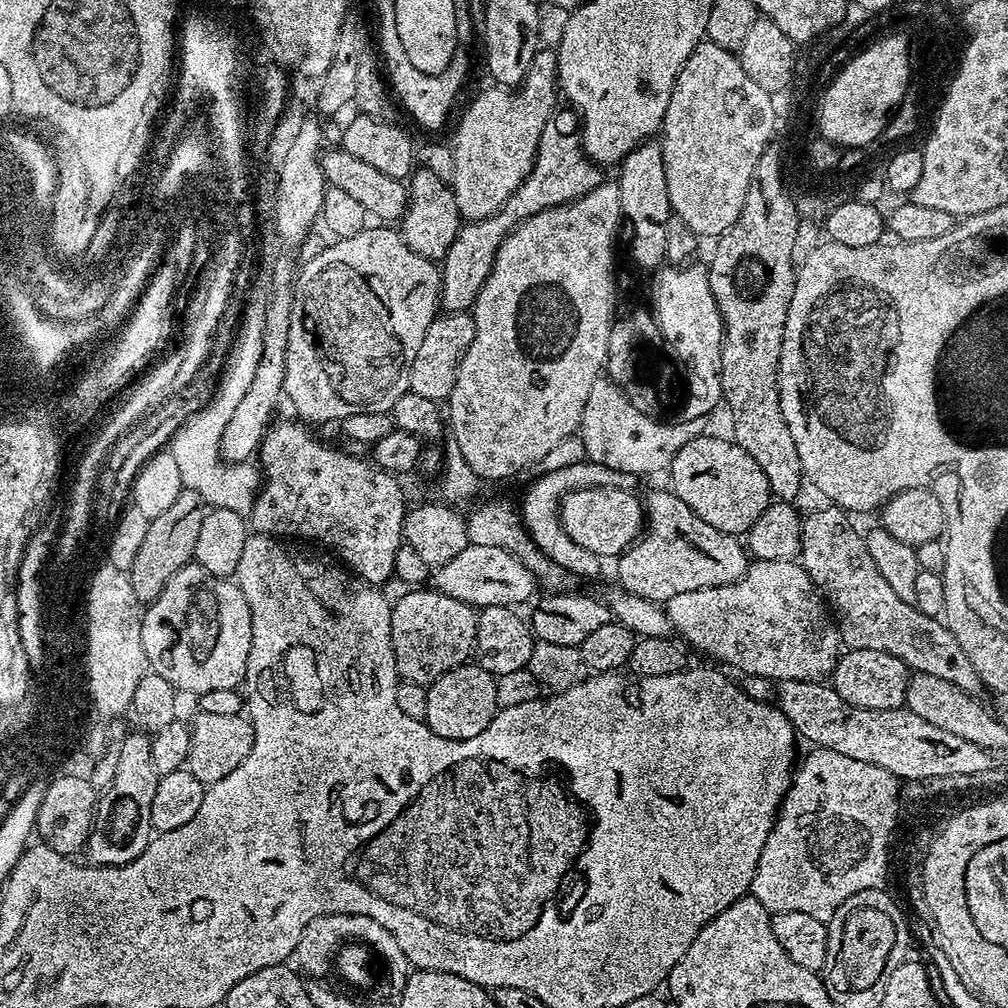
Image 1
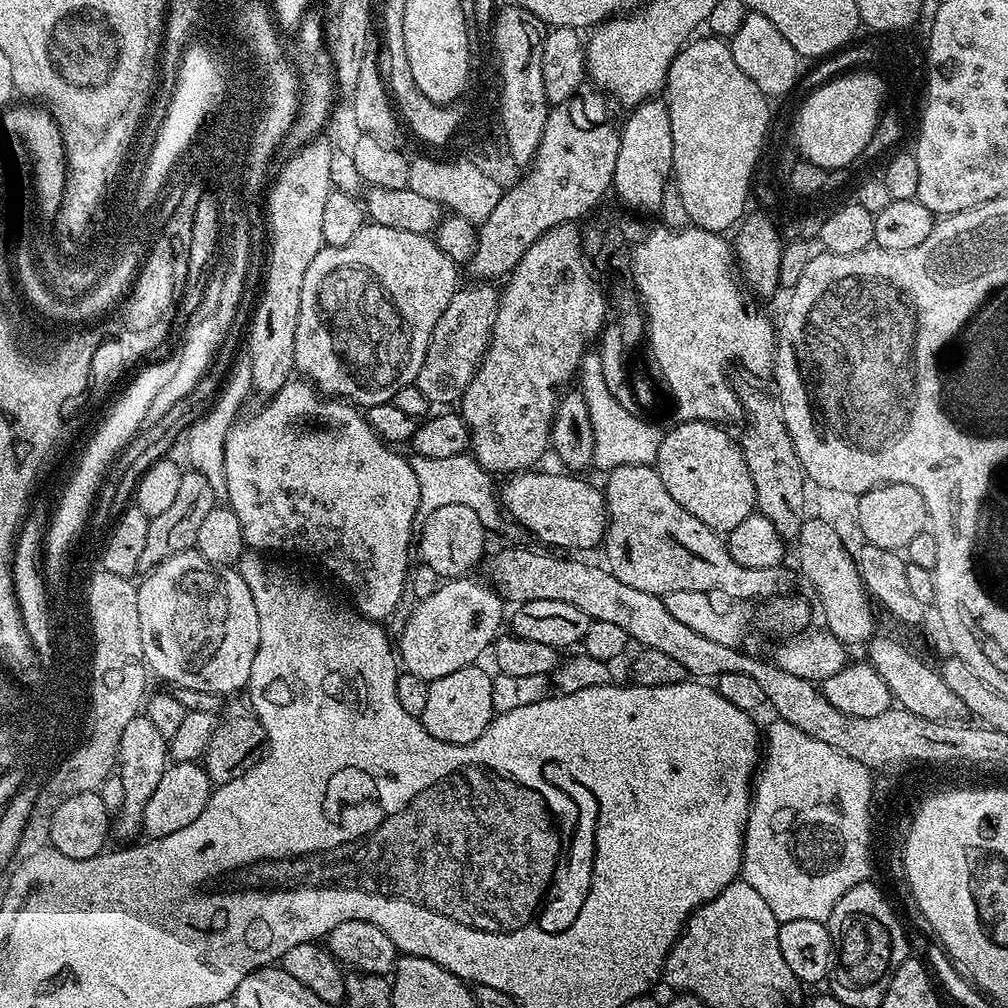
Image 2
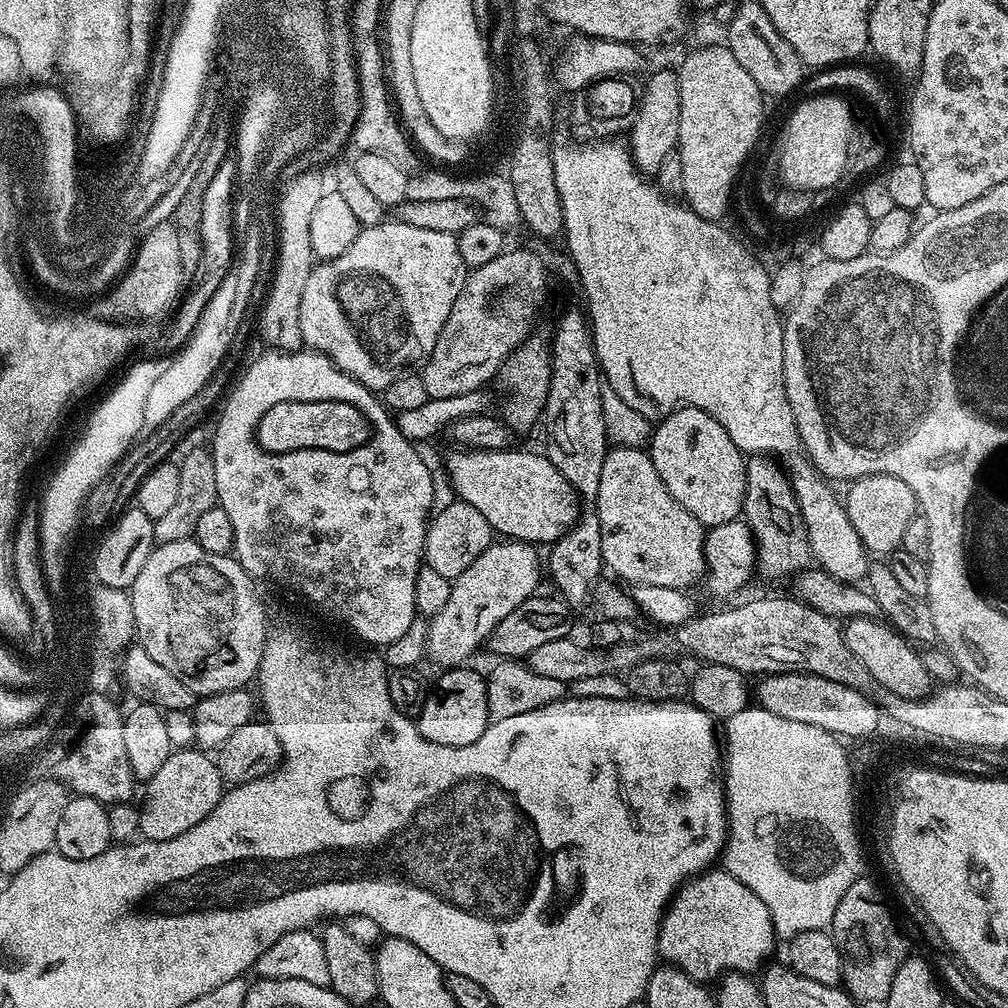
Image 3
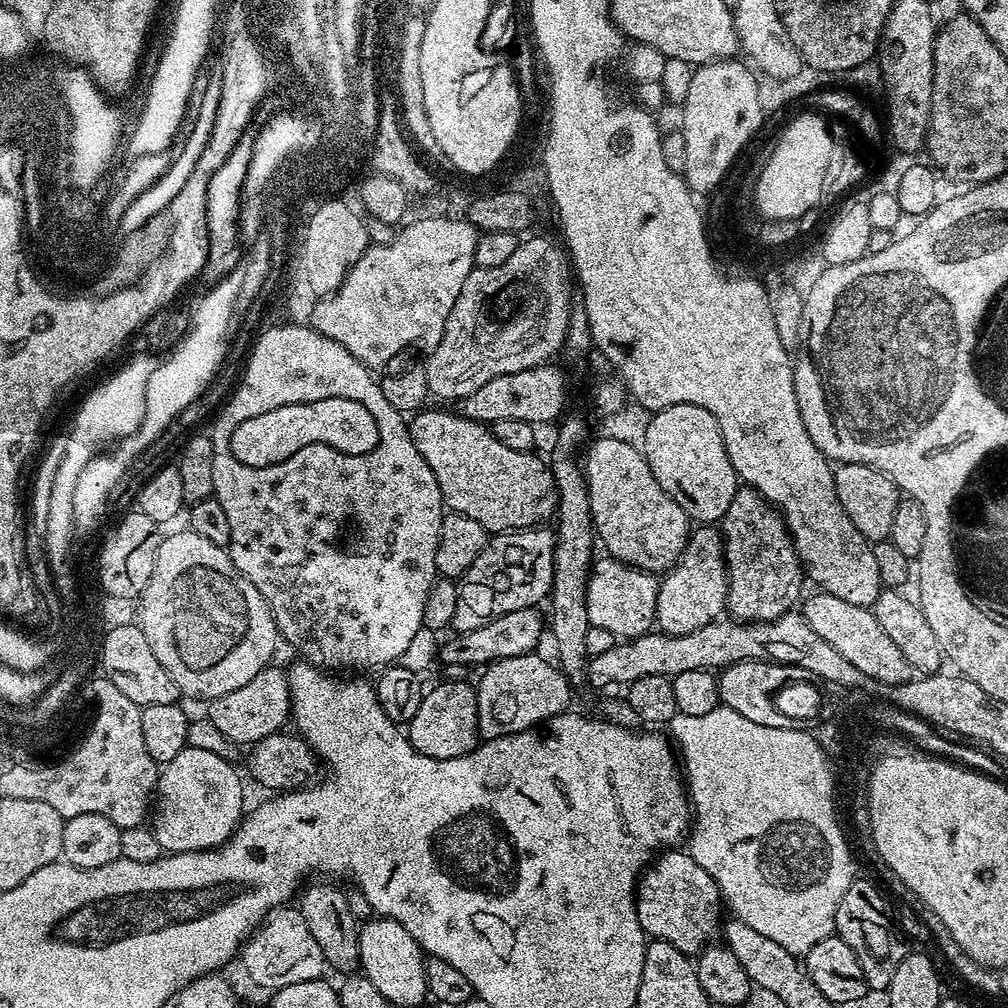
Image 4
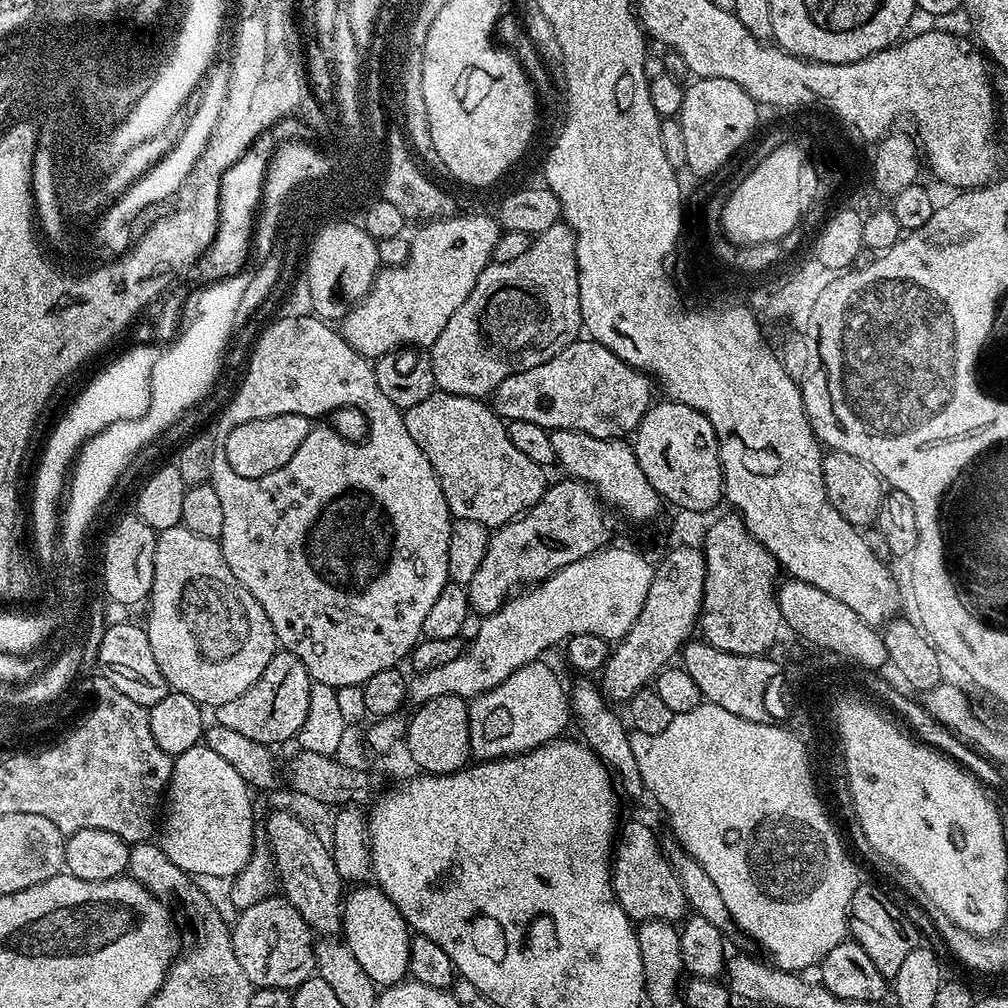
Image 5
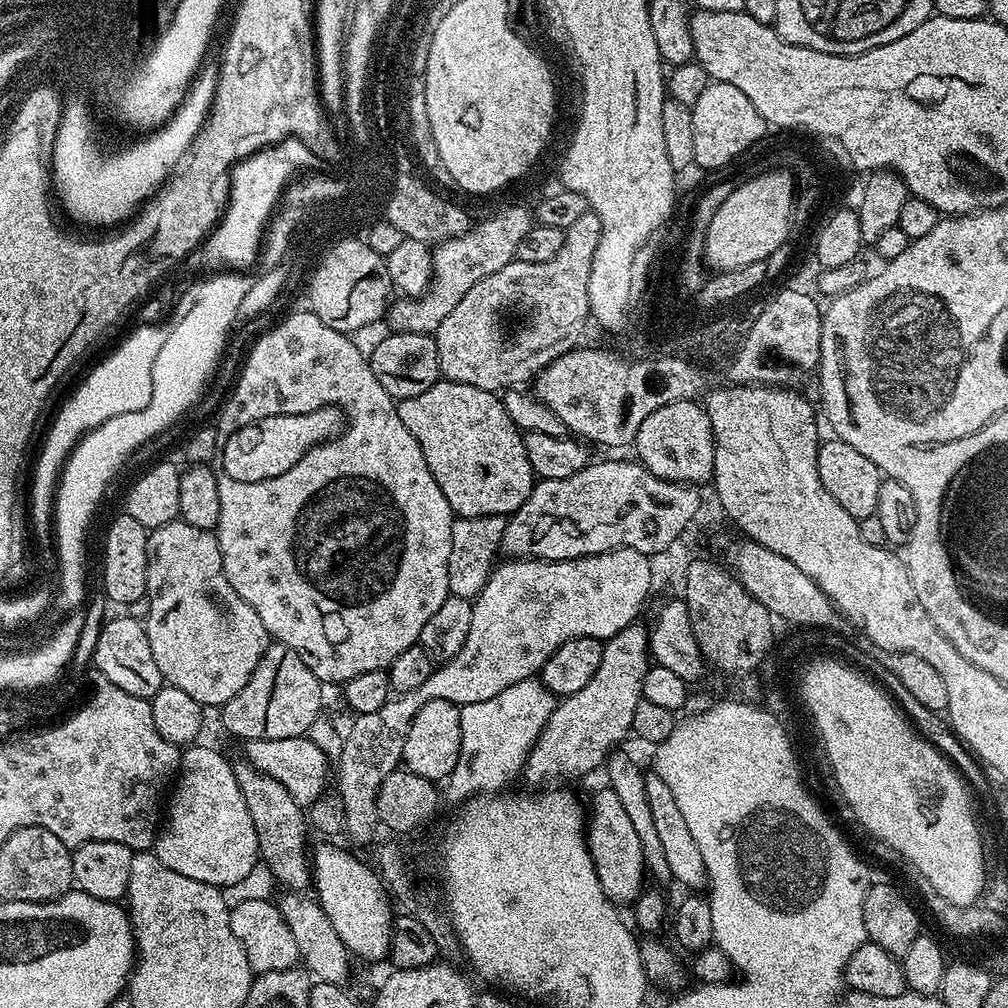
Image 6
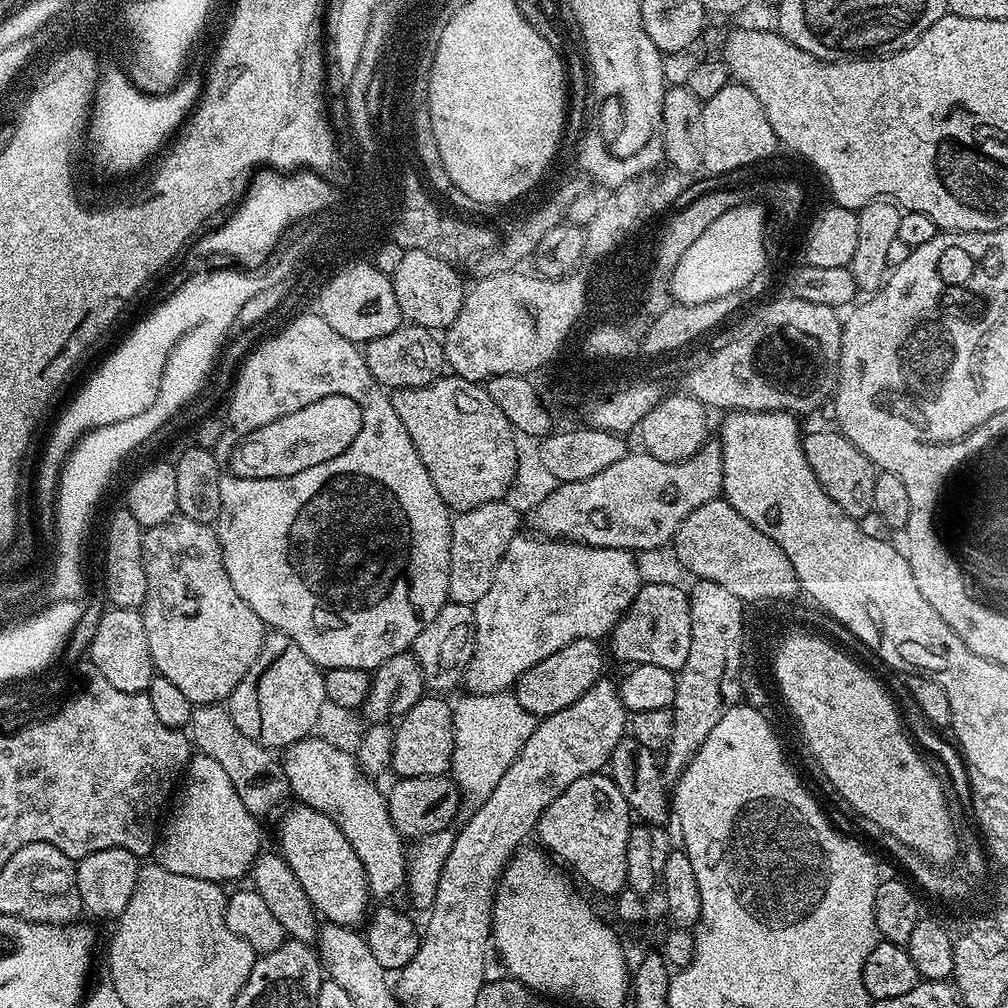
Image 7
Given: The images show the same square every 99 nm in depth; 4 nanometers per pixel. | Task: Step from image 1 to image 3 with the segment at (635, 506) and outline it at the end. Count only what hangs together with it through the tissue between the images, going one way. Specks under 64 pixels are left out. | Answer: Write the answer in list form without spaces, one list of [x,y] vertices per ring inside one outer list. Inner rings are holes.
[[[452,450],[442,460],[442,468],[448,477],[452,491],[459,503],[474,506],[486,522],[490,522],[493,533],[509,540],[519,540],[533,546],[551,546],[562,538],[576,522],[579,515],[579,499],[570,482],[558,472],[547,455],[536,452],[489,452],[487,450]]]

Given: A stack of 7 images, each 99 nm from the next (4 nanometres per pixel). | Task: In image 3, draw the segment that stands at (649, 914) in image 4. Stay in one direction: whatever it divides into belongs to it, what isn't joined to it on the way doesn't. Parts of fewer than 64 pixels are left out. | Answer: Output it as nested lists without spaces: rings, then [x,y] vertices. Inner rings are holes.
[[[709,870],[681,884],[680,891],[672,897],[664,913],[664,921],[660,923],[656,950],[665,965],[681,968],[695,980],[709,982],[712,979],[715,981],[725,972],[755,973],[755,968],[759,969],[769,959],[767,956],[776,943],[778,937],[769,911],[766,910],[766,904],[754,894],[754,890],[750,890],[750,886],[742,886],[742,882],[738,882],[738,878],[729,872]]]

